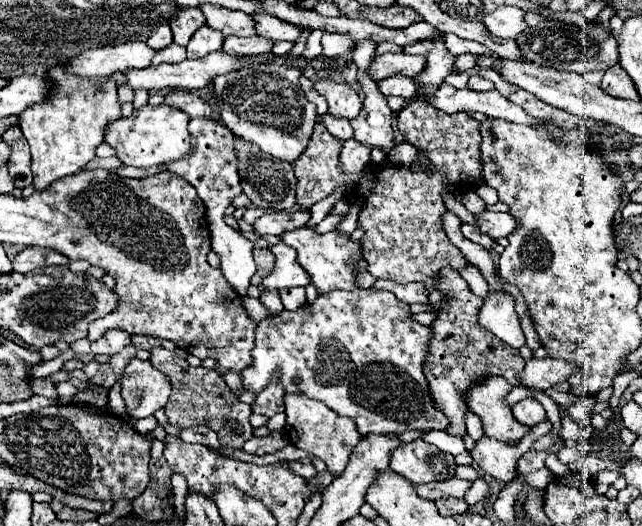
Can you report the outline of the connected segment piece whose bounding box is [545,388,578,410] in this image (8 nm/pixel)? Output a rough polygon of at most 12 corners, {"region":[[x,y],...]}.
{"region":[[545,390],[559,406],[568,410],[578,399],[572,392]]}

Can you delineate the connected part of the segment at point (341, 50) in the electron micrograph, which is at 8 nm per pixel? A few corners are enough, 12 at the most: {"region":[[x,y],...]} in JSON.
{"region":[[345,34],[321,38],[323,56],[337,58],[353,50],[353,40]]}

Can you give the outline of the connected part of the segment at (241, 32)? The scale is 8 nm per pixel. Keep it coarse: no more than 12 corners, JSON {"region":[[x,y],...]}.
{"region":[[203,4],[207,26],[223,36],[257,36],[253,16]]}

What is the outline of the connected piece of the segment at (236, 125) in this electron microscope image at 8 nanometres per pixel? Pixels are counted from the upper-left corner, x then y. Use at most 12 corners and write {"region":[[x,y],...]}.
{"region":[[299,66],[213,80],[219,118],[293,162],[315,128]]}

